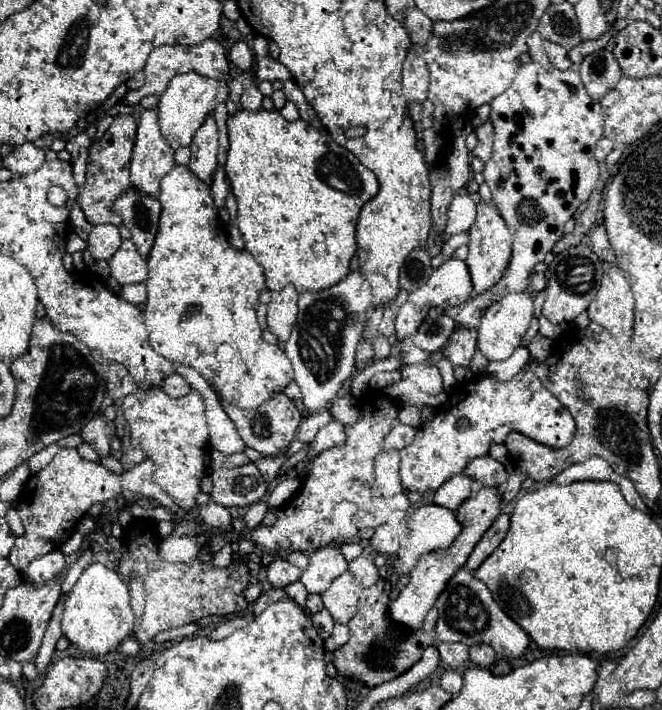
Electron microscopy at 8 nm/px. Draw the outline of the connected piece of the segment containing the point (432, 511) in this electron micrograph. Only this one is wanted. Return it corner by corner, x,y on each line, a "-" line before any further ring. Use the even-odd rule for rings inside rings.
435,503
417,507
409,517
407,527
409,541
399,551
399,561
407,567
415,567
421,555
447,547
461,531
455,511

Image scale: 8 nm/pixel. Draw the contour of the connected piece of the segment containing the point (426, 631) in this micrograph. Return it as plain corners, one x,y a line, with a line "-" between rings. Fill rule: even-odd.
379,579
375,585
363,589
359,593
359,611
349,621
349,639
343,647
333,653
333,665
341,675
357,679
367,687
375,687
379,683
391,681
411,669
423,655
423,649
435,645
435,623
437,611
433,609
423,621
421,629
411,631
399,623
393,623
389,615
389,595
385,591
385,581

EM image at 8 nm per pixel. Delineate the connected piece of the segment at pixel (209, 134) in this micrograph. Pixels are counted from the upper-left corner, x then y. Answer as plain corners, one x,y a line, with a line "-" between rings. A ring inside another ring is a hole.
209,117
193,135
193,143
189,145
191,149
191,163
189,169
193,173
197,173
205,183
211,183
219,163
217,163
217,151
219,151
219,143
217,143
217,127
213,117

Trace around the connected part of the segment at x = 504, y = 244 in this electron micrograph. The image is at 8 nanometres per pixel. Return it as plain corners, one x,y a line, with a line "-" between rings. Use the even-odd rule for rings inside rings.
477,203
477,219
469,229
469,255
465,259
471,281
473,281
473,291
479,295
493,287
501,277
503,271
507,269
507,263
511,259
511,231
507,231
505,219
499,215
497,207
493,203

